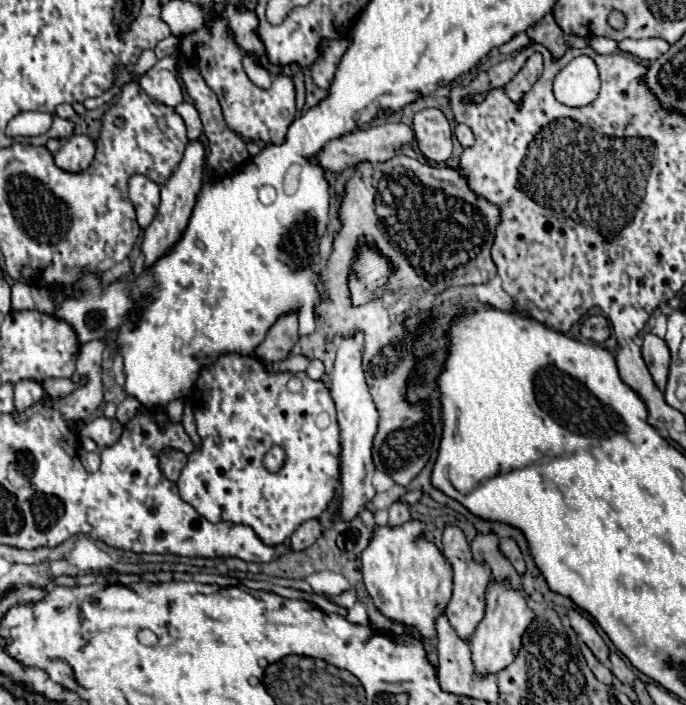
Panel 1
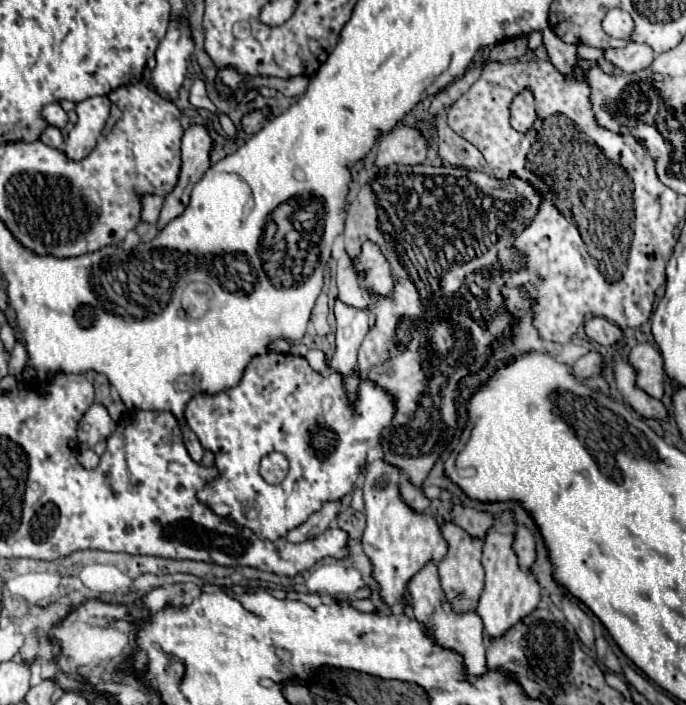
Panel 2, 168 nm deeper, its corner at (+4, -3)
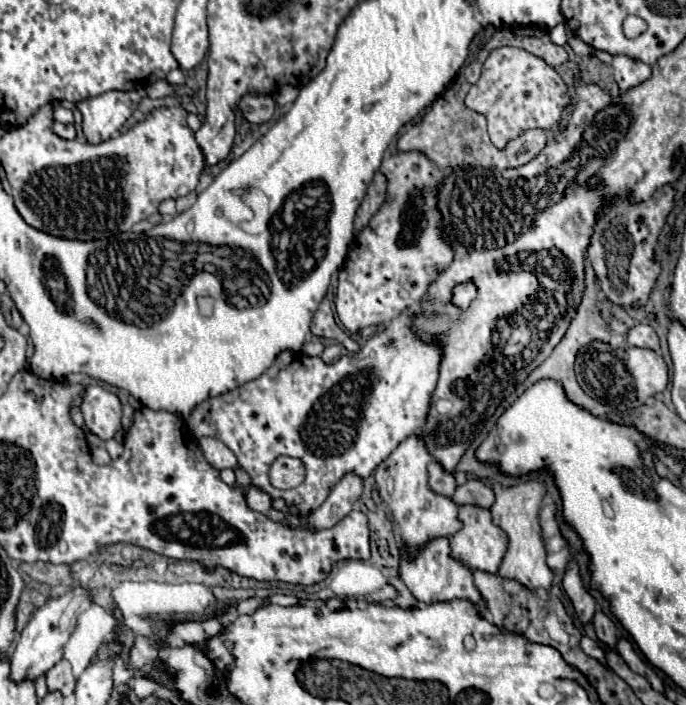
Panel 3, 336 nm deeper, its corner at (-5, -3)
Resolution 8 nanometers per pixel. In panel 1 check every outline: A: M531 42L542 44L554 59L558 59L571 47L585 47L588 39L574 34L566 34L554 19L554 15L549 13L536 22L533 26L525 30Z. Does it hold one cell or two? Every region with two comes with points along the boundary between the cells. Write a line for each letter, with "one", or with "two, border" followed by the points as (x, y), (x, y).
A: one

